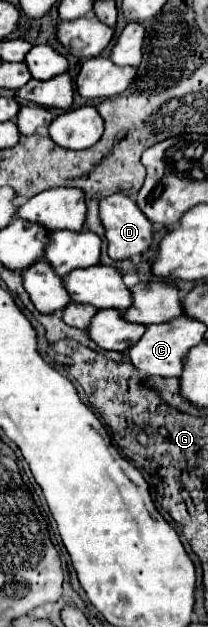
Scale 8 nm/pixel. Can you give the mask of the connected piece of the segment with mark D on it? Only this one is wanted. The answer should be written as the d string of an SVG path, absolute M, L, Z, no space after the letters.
M113 194L101 200L101 222L107 230L109 256L125 260L143 254L153 244L153 222L137 208L127 194Z

